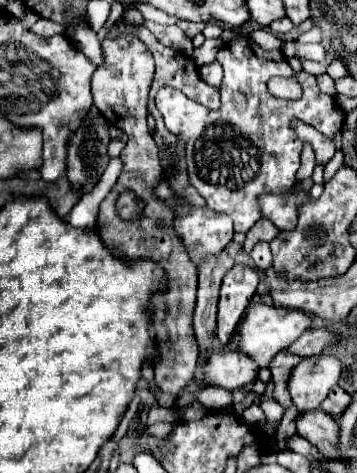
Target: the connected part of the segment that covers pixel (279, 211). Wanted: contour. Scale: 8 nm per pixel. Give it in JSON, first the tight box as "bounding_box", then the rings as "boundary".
{"bounding_box":[258,180,312,230],"boundary":[[[312,180],[296,182],[294,188],[282,194],[260,194],[258,206],[264,218],[274,222],[278,230],[294,230],[298,224],[298,208],[306,200],[310,200]]]}

